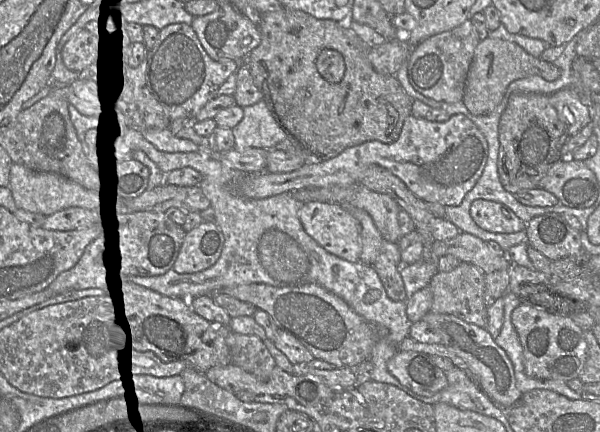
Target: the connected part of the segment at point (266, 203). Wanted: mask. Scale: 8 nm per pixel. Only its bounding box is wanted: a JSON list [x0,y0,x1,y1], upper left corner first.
[46,128,416,399]

